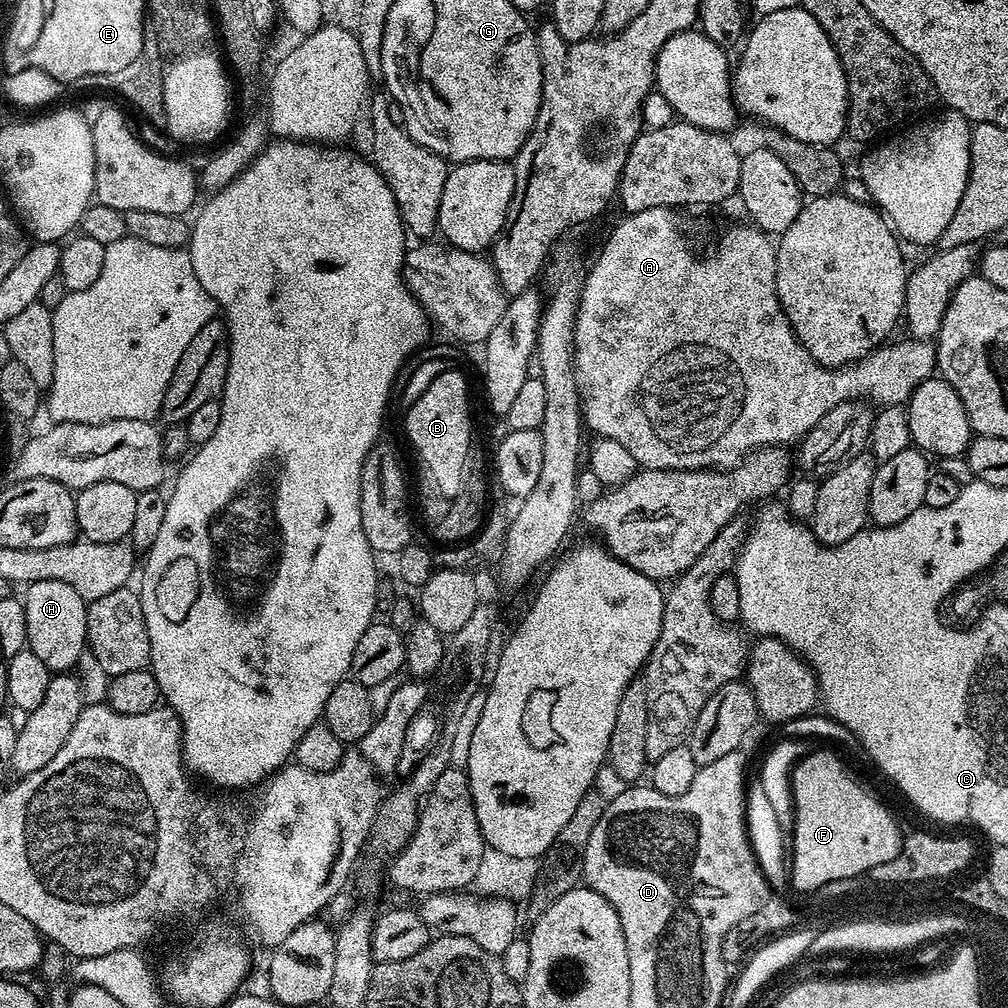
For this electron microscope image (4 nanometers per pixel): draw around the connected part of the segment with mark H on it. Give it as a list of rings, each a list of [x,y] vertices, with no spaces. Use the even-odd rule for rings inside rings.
[[[43,580],[27,585],[26,594],[23,593],[24,609],[26,610],[26,634],[28,635],[27,651],[38,654],[42,662],[53,674],[68,674],[73,671],[72,667],[80,660],[80,655],[85,655],[88,643],[88,631],[86,630],[86,614],[88,604],[66,582],[57,580]]]

